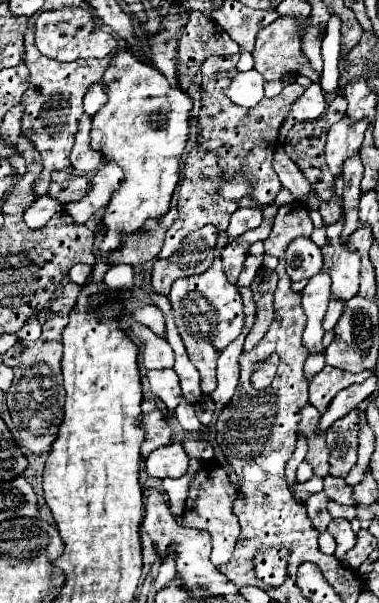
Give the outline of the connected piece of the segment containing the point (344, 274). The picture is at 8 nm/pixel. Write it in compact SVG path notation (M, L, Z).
M344 219L326 227L328 245L322 245L322 255L332 279L332 297L346 303L348 299L358 295L360 255L340 243L342 225L344 225Z

